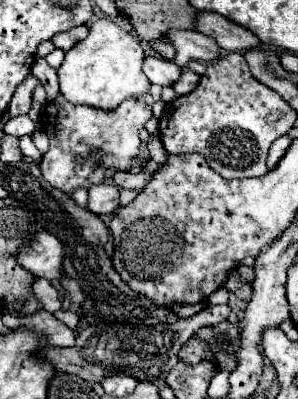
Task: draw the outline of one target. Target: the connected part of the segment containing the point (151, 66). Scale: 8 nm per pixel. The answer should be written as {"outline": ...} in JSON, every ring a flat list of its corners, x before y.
{"outline":[[145,57,143,73,147,75,151,83,161,85,161,87,171,87,179,79,181,69,163,57]]}

